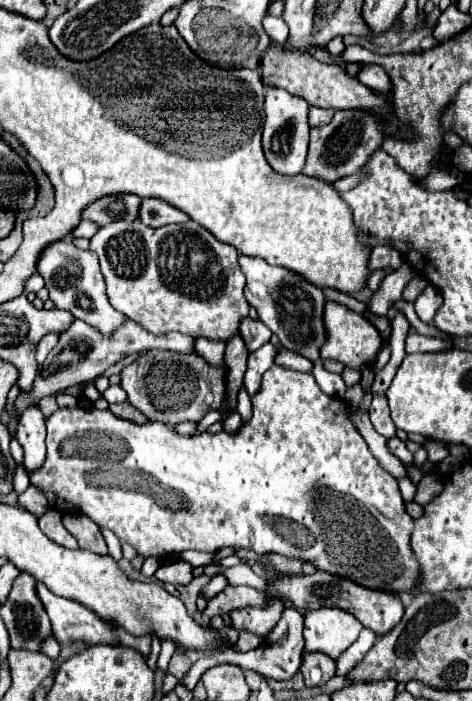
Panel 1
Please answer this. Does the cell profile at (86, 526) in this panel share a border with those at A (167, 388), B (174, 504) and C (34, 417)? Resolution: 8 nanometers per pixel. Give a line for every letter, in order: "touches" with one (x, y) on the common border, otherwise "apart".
A: apart
B: touches (83, 514)
C: apart

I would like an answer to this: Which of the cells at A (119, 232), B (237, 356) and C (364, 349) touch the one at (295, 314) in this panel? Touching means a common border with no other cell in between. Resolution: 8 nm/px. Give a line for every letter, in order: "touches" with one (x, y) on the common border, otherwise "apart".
A: touches (244, 279)
B: apart
C: touches (325, 330)

